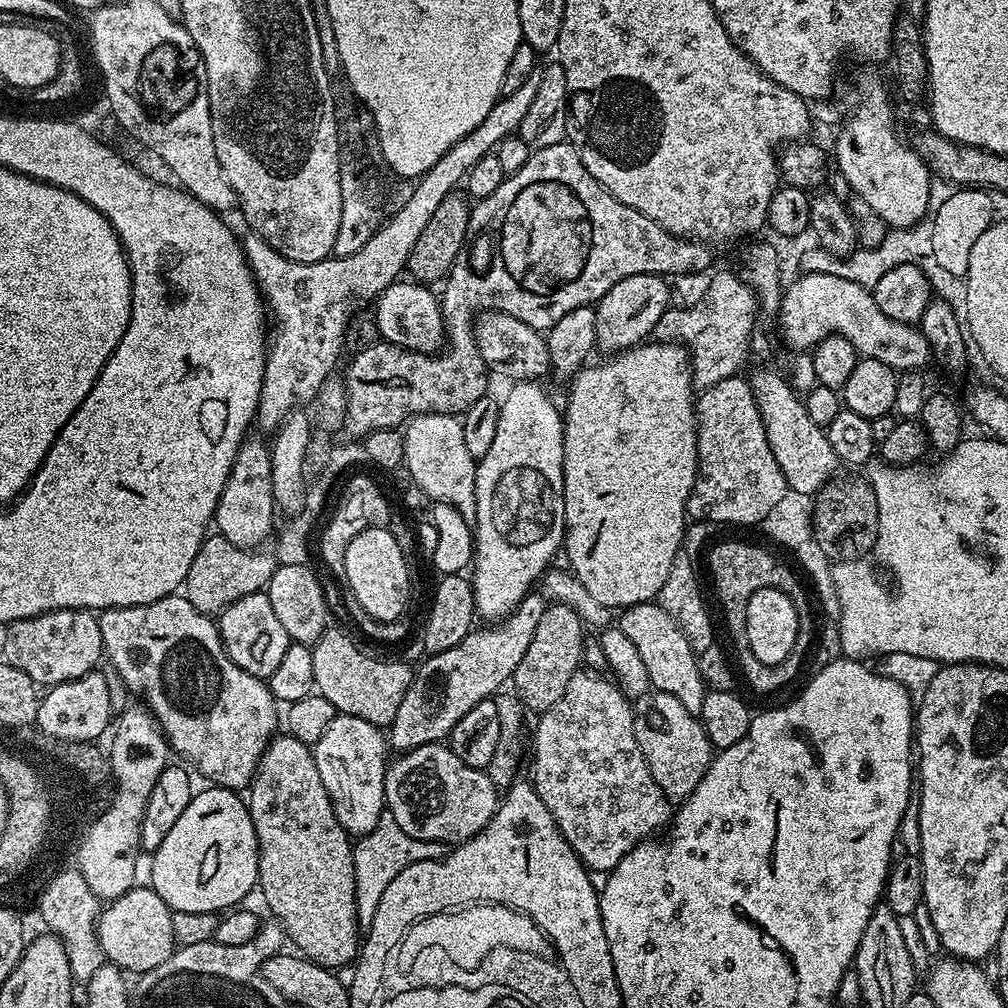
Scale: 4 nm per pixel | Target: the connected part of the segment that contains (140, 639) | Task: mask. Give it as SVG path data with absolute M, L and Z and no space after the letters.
M173 594L158 602L138 606L105 608L98 619L104 656L109 659L110 666L122 674L122 682L126 682L129 693L133 697L141 696L148 703L147 711L160 725L169 749L175 755L177 752L181 761L189 760L184 762L197 773L200 771L213 785L233 790L247 789L256 775L262 754L277 731L278 702L261 677L242 670L242 666L232 661L220 641L217 621L209 613L190 606L183 594Z

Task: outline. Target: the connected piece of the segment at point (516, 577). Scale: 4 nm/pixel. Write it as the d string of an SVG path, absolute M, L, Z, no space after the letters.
M516 382L512 389L504 396L504 401L499 401L498 426L494 430L494 442L490 450L476 465L477 472L477 518L474 523L474 555L470 565L470 579L472 582L472 593L476 603L476 611L481 617L496 616L492 618L503 618L509 616L512 611L522 602L522 598L533 591L534 585L549 570L552 559L556 552L561 551L564 543L564 422L561 409L539 388L536 382Z

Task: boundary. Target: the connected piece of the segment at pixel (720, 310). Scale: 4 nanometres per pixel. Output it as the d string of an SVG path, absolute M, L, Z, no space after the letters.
M726 270L716 273L710 280L702 300L690 308L676 308L670 306L663 312L661 318L655 323L653 337L659 343L681 343L688 347L692 362L693 385L700 390L712 388L720 381L737 375L741 366L748 360L750 337L756 326L754 322L758 315L758 299L755 291L743 281L739 273Z

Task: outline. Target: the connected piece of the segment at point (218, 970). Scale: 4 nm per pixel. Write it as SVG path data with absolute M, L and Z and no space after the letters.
M270 920L270 923L268 921L263 923L258 934L243 945L223 945L214 938L195 944L179 945L170 958L166 958L161 965L154 966L153 970L127 975L125 986L128 990L128 997L136 1002L136 999L144 997L151 991L154 992L166 978L178 973L211 974L230 981L249 983L254 980L254 976L257 977L266 960L283 951L285 947L283 944L286 944L284 929L277 921Z

